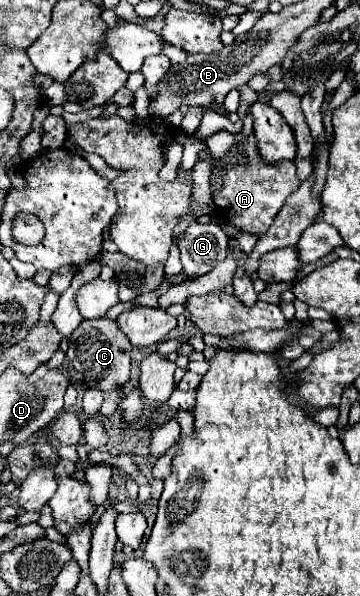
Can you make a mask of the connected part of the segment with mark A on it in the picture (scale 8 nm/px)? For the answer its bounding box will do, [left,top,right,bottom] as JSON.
[214,133,300,237]

